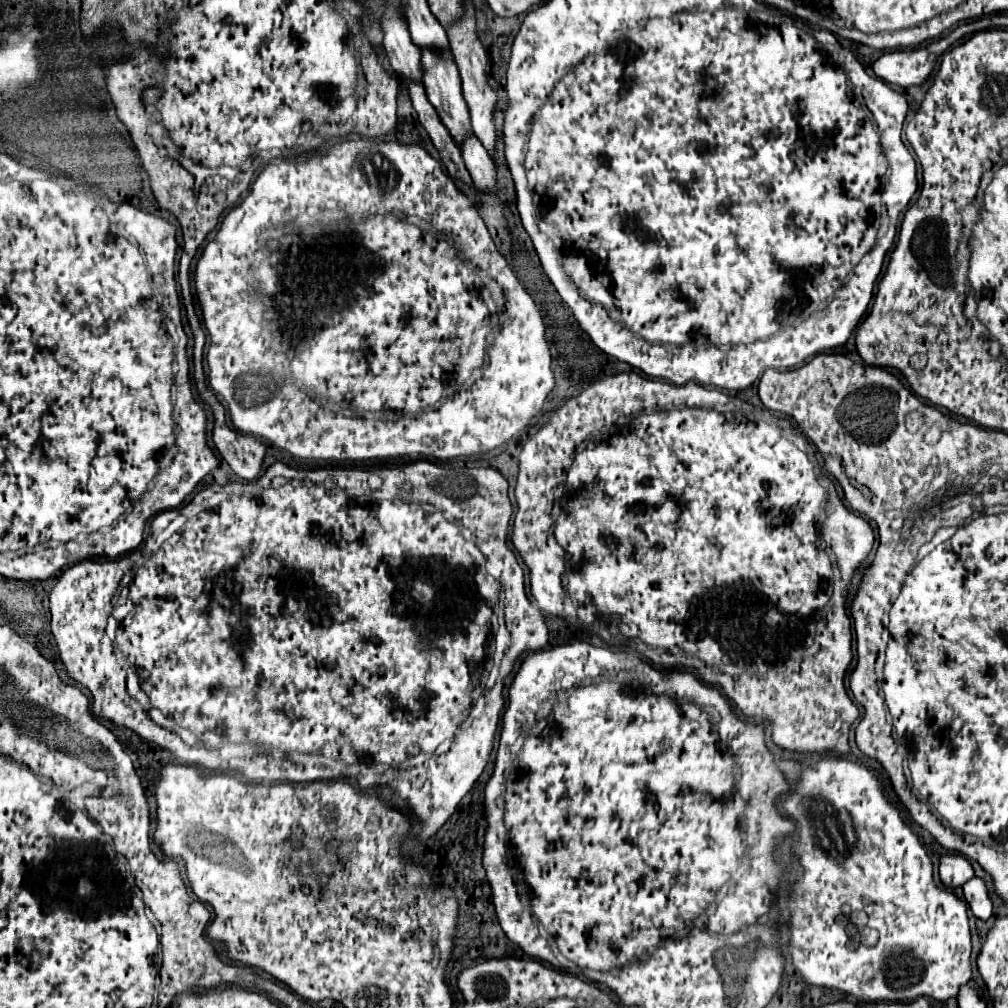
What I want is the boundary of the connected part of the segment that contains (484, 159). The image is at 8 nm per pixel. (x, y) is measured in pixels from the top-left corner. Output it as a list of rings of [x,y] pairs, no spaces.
[[[468,134],[462,140],[462,158],[476,188],[490,190],[496,186],[496,166],[474,134]]]

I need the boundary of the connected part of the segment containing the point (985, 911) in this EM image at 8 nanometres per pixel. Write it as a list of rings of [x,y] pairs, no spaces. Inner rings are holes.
[[[974,876],[962,888],[964,888],[964,898],[966,898],[972,914],[976,918],[988,920],[992,916],[992,900],[990,900],[990,892],[988,892],[986,882],[982,878]]]

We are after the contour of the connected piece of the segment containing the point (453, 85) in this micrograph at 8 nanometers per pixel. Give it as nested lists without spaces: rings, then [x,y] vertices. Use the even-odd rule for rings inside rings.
[[[420,48],[420,52],[422,52],[422,60],[420,60],[422,62],[422,84],[426,88],[426,96],[428,96],[430,104],[436,108],[444,126],[450,130],[456,144],[460,146],[460,134],[464,134],[464,126],[468,126],[468,106],[464,106],[464,98],[460,94],[458,68],[452,60],[450,50]]]

